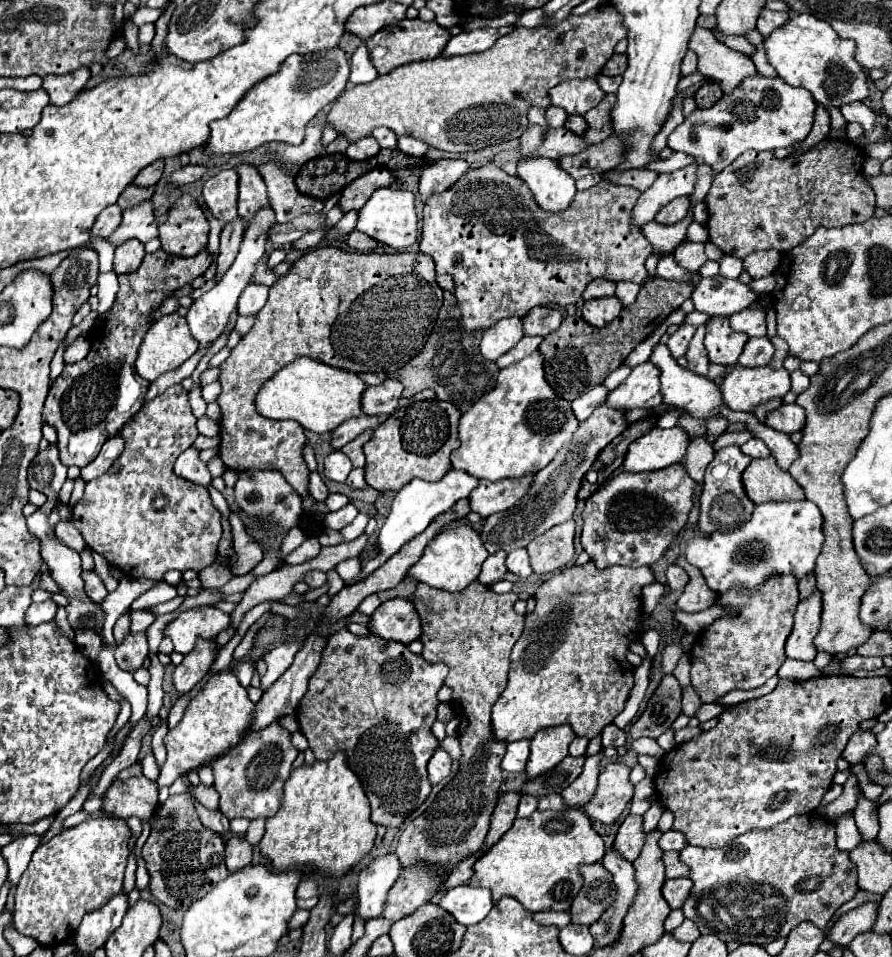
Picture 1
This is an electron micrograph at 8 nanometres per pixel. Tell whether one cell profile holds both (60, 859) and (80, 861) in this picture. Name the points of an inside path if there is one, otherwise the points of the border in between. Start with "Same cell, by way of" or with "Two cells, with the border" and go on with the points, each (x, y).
Same cell, by way of (70, 858)

